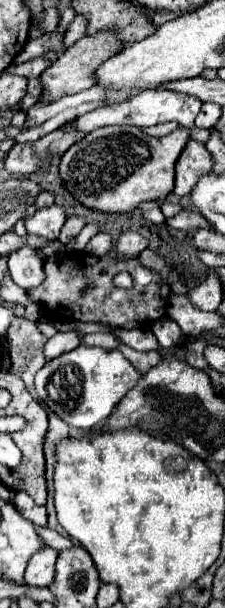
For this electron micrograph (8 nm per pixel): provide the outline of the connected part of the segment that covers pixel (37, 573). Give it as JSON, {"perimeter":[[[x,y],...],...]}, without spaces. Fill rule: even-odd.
{"perimeter":[[[51,546],[39,550],[29,560],[29,566],[27,566],[27,572],[25,572],[27,586],[49,588],[51,582],[55,580],[55,560],[57,560],[57,552]]]}

